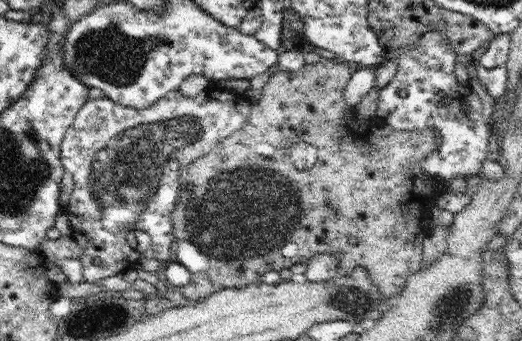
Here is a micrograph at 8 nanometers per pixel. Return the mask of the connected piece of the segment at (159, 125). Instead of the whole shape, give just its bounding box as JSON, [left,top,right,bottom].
[60,87,253,282]

